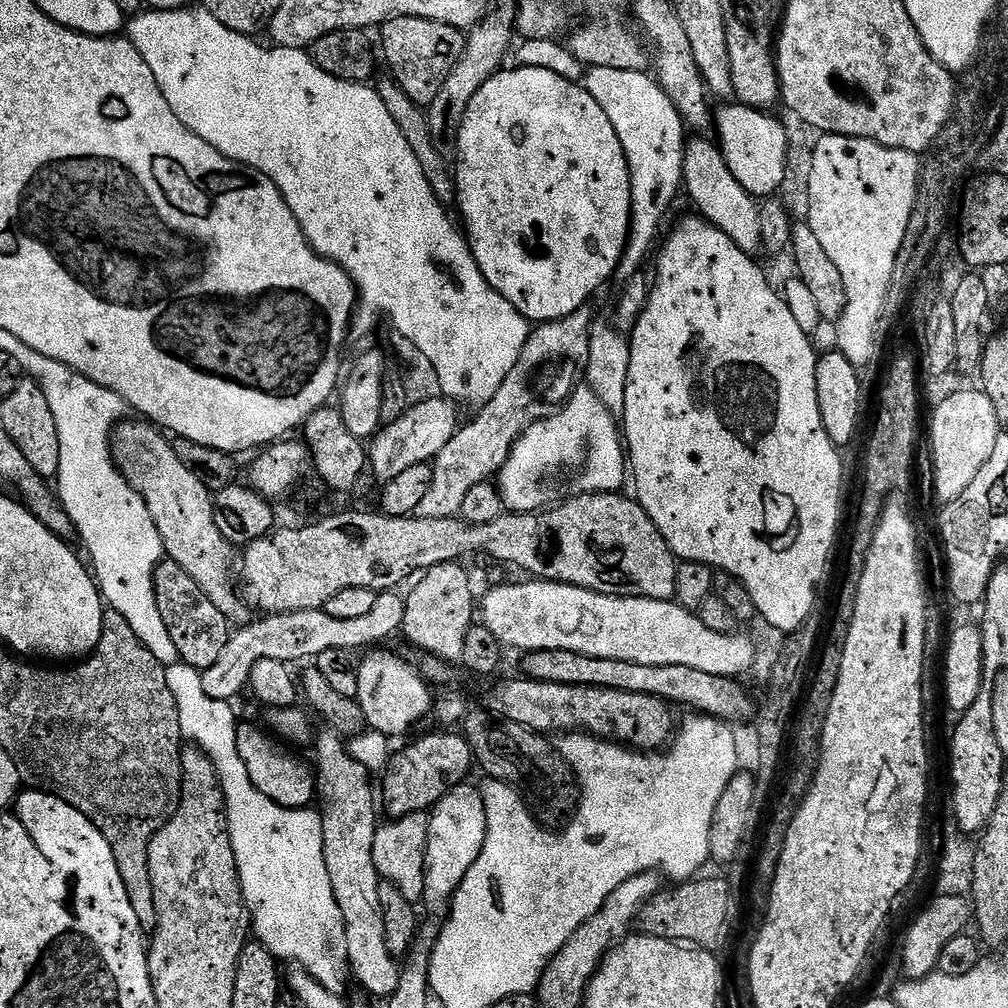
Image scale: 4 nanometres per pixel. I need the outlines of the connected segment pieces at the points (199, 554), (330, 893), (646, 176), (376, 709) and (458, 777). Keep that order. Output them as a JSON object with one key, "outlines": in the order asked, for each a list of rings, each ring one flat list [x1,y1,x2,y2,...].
{"outlines":[[[125,419,112,429,112,460,129,486,146,502,150,518,154,518,154,526,158,526,158,534,162,534,165,557,178,562,178,566,182,566,182,570,186,570,186,574,190,574,190,578,194,578,194,582,202,586,202,594,206,594,206,598,210,598,210,602,214,602,214,606,218,606,218,610,222,610,224,617,233,625,243,626,249,623,249,605,242,599,234,583,234,545,222,538,222,530,218,530,218,522,214,522,216,506,213,493,202,486,202,482,198,482,198,478,194,478,194,474,190,474,186,466,182,466,178,454,174,454,172,449,172,440,159,427,136,420]],[[183,662,175,663,167,665,166,682,170,682,174,702,178,702,178,722,182,726,185,741,202,749,218,770,218,778,224,791,228,833,234,846,234,858,238,866,240,885,244,891,244,903,248,905,250,928,255,939,264,944,266,950,270,950,270,954,276,956,277,961,297,960,300,963,297,965,322,986,326,986,326,990,337,994,343,993,348,980,350,984,346,930,338,898,334,898,334,886,330,886,330,874,326,874,322,818,319,811,311,807,283,808,253,786,250,782,250,773,246,770,246,762,242,762,242,754,238,754,236,712,243,710,243,699,237,698,229,703,226,700,210,698,210,694,206,694,206,686,202,686,201,669,191,668,189,664]],[[588,68,582,83,590,98,606,110,606,118,610,118,610,126,614,126,614,134,618,134,618,142,622,142,622,150,630,166,632,228,628,231,628,245,624,247,615,275,617,281,627,282,637,279,641,273,640,267,651,254,652,247,653,252,657,247,656,235,676,195,681,195,686,143,684,119,678,114,674,102,670,102,668,95,660,89,659,80,647,71]],[[384,650,369,651,365,655,369,656,359,661,358,694,355,699,362,706,362,714,371,731,397,738,406,735,419,720,430,716,434,708,433,689,421,676,415,663,407,664,402,657,392,652,380,651]],[[456,730,440,731,444,732,432,732,422,737,420,744,412,744,405,752,397,751,393,755,382,776,384,789,378,792,383,811,385,808,391,819,397,820,415,812,427,813,451,788,469,779,468,771,474,768,474,757,468,740]]]}

